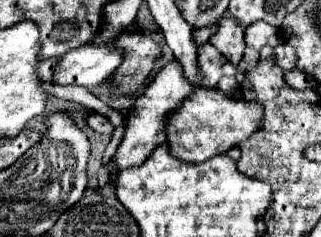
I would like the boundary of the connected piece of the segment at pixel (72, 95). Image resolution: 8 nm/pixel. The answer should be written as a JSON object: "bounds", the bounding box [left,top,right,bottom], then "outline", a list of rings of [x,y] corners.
{"bounds":[41,82,124,128],"outline":[[[43,82],[41,88],[45,90],[49,96],[63,98],[68,101],[75,101],[90,110],[105,115],[109,118],[114,128],[122,125],[124,117],[118,111],[112,109],[98,97],[90,93],[85,87],[78,85],[61,86],[52,84],[51,82]]]}

